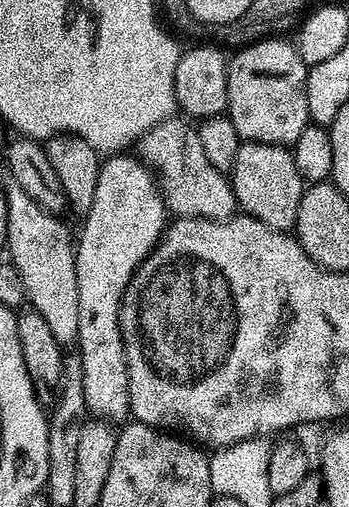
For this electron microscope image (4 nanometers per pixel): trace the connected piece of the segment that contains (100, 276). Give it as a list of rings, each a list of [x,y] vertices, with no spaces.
[[[123,152],[107,157],[102,162],[102,171],[98,177],[96,184],[96,196],[92,200],[92,208],[84,215],[86,222],[82,226],[82,235],[77,235],[76,249],[74,251],[74,263],[76,264],[76,288],[80,292],[80,328],[78,329],[78,341],[76,343],[76,353],[82,360],[84,368],[84,400],[86,401],[87,411],[95,419],[108,422],[111,424],[122,424],[131,417],[130,413],[130,381],[128,380],[128,364],[126,363],[126,353],[124,352],[124,340],[120,332],[120,320],[118,313],[122,307],[122,297],[128,288],[128,284],[132,280],[132,276],[138,271],[138,266],[150,255],[150,251],[158,245],[159,238],[162,237],[168,225],[168,211],[166,209],[166,201],[162,198],[162,191],[156,181],[155,175],[149,166],[137,157],[131,156],[129,153]]]

